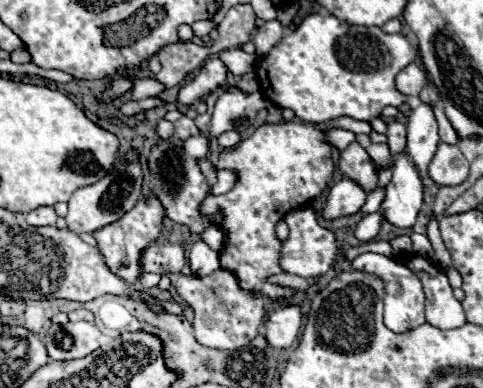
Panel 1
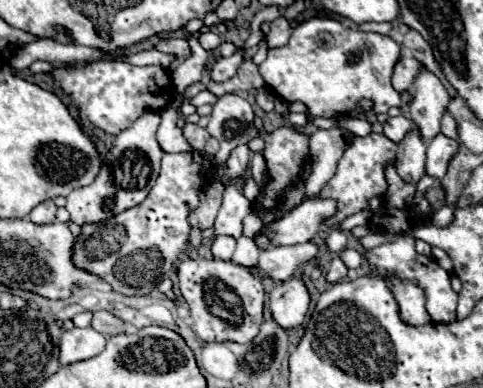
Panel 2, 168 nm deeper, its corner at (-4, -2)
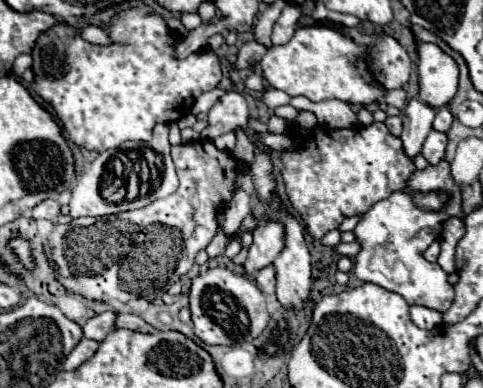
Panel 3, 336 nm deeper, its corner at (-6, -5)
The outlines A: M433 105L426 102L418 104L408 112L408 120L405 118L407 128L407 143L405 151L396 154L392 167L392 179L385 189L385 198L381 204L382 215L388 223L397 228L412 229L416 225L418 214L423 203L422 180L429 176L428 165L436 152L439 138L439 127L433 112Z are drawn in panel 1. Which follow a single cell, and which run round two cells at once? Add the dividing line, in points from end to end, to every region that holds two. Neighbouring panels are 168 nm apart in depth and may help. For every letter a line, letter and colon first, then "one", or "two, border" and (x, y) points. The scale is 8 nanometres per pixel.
A: two, border (404, 152), (414, 165), (423, 178)

